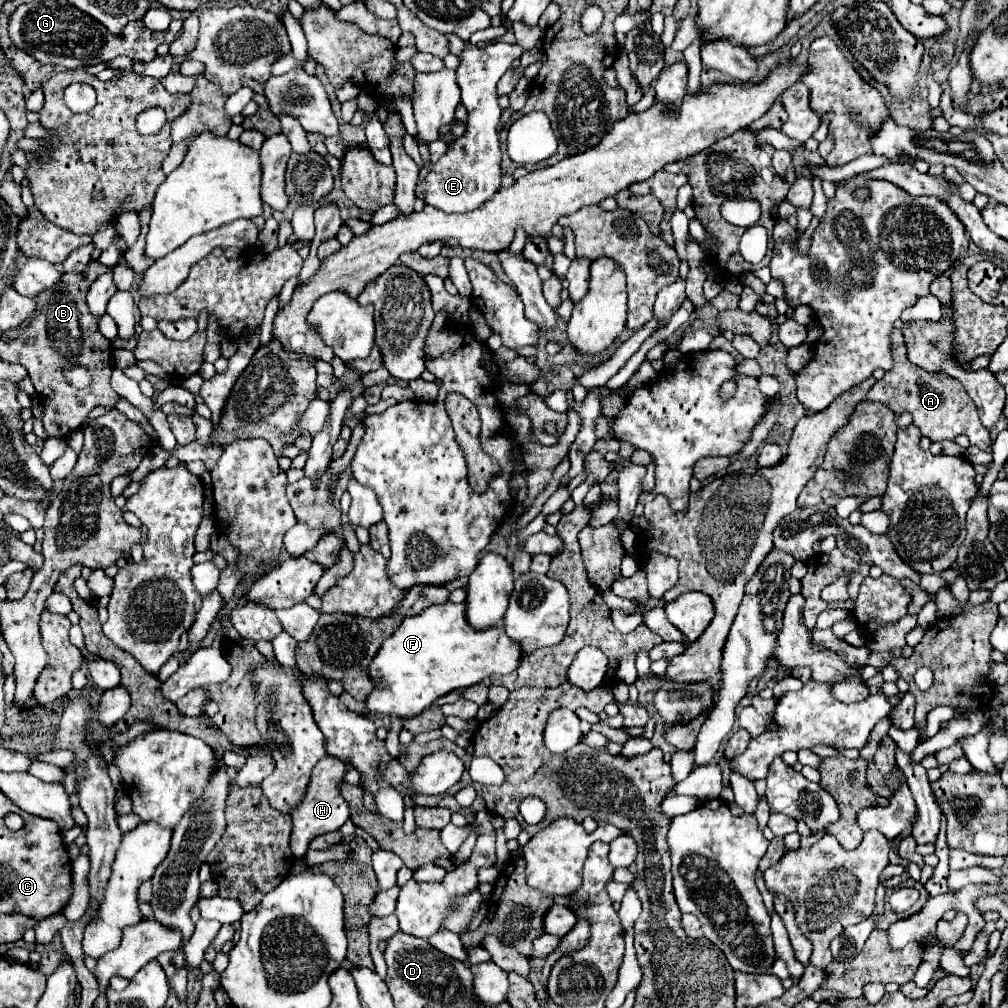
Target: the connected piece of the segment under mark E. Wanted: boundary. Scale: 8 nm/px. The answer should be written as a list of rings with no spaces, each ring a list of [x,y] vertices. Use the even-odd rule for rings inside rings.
[[[502,41],[492,43],[486,49],[478,49],[466,43],[464,53],[460,55],[460,67],[456,69],[458,87],[462,89],[462,105],[468,109],[466,133],[448,147],[448,151],[434,163],[426,179],[418,183],[416,197],[420,197],[426,205],[432,205],[446,213],[472,211],[500,189],[502,149],[498,139],[498,123],[502,107],[498,103],[496,87],[510,63],[518,59],[522,51],[524,49],[520,49],[518,45]]]

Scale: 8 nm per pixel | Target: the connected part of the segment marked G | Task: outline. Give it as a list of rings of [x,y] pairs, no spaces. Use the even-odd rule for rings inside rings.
[[[60,1],[20,5],[10,17],[8,31],[12,43],[18,49],[46,65],[62,65],[62,69],[80,69],[86,65],[106,63],[120,55],[126,55],[140,63],[148,63],[152,61],[152,57],[156,55],[156,47],[164,39],[164,33],[148,31],[140,21],[128,23],[128,27],[120,35],[112,35],[106,31],[104,25],[100,25],[84,11]]]

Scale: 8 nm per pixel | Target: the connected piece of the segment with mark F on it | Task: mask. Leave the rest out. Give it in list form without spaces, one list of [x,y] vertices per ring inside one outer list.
[[[450,601],[432,605],[418,615],[406,617],[392,637],[384,639],[374,655],[368,677],[374,681],[374,689],[364,701],[370,715],[396,715],[400,719],[420,715],[438,697],[480,683],[492,673],[508,675],[518,667],[520,645],[512,643],[504,635],[504,627],[492,627],[492,631],[472,631],[464,623],[464,603],[454,605]]]

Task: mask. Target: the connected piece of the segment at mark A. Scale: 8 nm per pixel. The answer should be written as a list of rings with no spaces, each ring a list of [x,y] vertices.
[[[900,329],[892,331],[892,361],[894,367],[886,371],[884,379],[878,381],[866,395],[868,401],[884,403],[896,417],[900,411],[908,411],[914,417],[914,425],[920,429],[922,435],[930,437],[930,441],[942,441],[942,439],[956,439],[958,435],[966,435],[972,445],[980,447],[982,451],[992,451],[992,441],[988,429],[980,423],[978,409],[974,401],[964,391],[964,385],[958,379],[952,379],[944,373],[928,373],[906,359],[906,347],[904,337]]]

